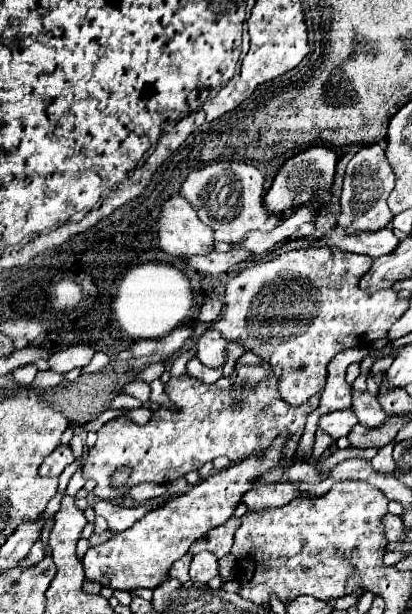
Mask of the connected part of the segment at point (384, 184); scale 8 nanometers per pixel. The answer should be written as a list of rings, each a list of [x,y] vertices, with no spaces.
[[[378,143],[362,145],[360,151],[348,163],[344,175],[344,189],[340,197],[342,213],[338,217],[338,225],[346,231],[378,231],[384,229],[392,221],[392,213],[386,205],[386,199],[394,187],[394,169],[390,167],[384,149]]]

